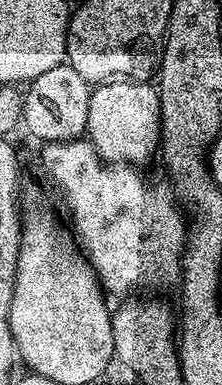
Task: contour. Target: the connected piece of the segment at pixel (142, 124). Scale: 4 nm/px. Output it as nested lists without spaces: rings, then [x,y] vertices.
[[[126,77],[98,84],[89,97],[89,121],[85,135],[105,163],[140,165],[149,162],[154,155],[156,158],[161,143],[158,90],[150,82]]]

